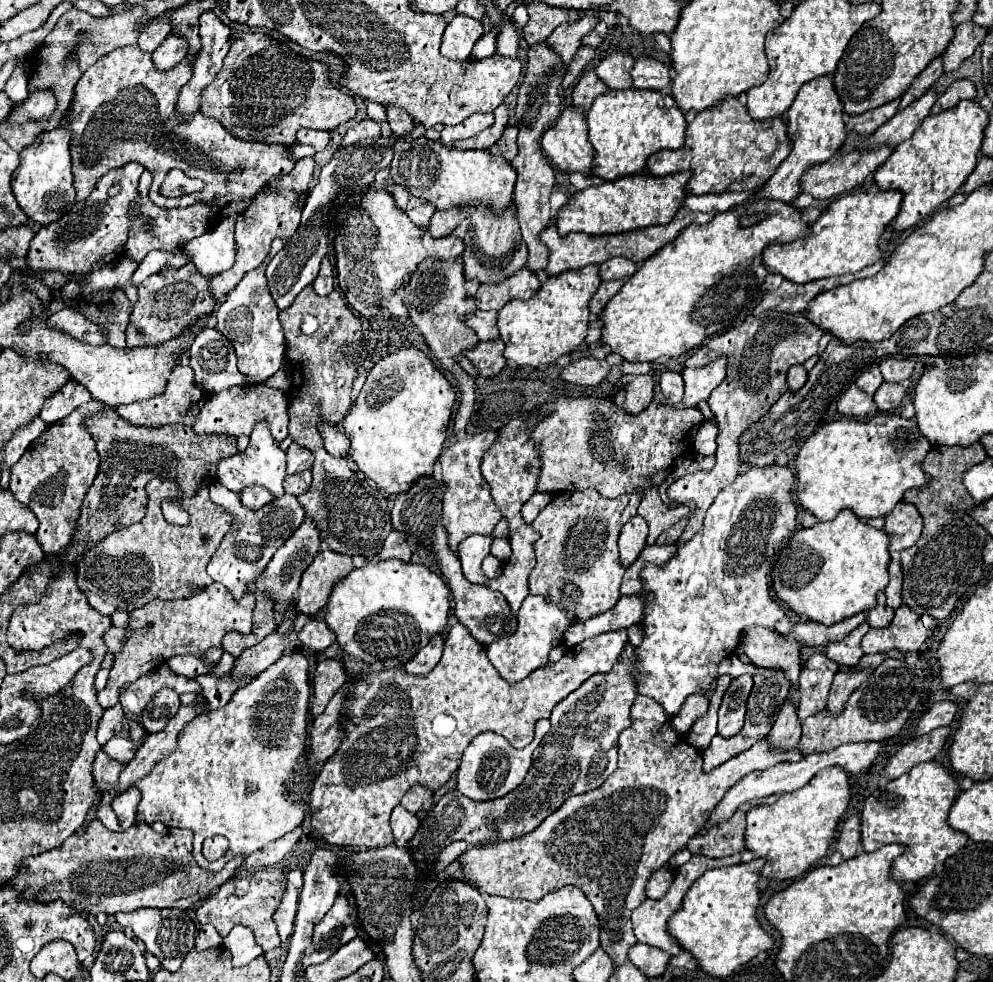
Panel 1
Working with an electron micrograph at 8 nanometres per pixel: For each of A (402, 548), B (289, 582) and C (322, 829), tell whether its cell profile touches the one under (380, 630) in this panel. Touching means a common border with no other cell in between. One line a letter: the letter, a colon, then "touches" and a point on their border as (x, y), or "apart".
A: touches (395, 558)
B: apart
C: touches (415, 654)

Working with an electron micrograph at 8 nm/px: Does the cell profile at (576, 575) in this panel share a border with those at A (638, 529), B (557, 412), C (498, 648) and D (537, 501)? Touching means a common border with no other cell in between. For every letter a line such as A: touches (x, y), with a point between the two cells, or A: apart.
A: touches (617, 542)
B: touches (606, 497)
C: touches (554, 604)
D: touches (542, 509)

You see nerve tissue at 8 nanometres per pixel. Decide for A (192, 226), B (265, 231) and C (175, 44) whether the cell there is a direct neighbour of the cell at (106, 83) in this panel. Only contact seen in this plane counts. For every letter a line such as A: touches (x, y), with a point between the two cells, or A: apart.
A: touches (174, 207)
B: touches (264, 185)
C: touches (167, 68)

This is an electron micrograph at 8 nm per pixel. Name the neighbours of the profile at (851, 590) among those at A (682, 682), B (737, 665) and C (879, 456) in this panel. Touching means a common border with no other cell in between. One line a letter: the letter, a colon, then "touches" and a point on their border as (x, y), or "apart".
A: touches (775, 559)
B: apart
C: touches (841, 510)

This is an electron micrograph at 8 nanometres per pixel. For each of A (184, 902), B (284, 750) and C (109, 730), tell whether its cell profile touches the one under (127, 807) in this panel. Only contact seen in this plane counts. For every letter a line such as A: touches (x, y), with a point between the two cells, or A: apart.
A: touches (129, 826)
B: touches (138, 801)
C: apart

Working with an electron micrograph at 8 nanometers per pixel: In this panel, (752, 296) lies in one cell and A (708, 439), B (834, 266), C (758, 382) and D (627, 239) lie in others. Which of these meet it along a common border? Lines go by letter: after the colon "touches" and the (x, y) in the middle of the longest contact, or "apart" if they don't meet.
A: apart
B: touches (780, 243)
C: touches (736, 325)
D: touches (678, 235)

